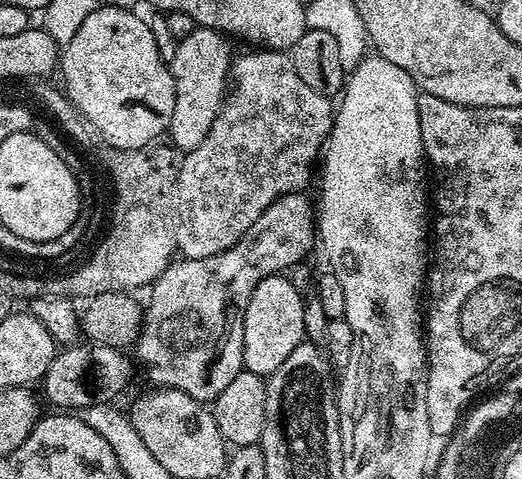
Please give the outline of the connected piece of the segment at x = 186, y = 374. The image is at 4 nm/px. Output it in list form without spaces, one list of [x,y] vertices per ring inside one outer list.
[[[299,190],[289,192],[280,198],[276,198],[276,202],[272,202],[272,206],[268,206],[268,210],[264,210],[260,214],[260,218],[256,218],[256,222],[252,222],[252,226],[240,237],[234,245],[228,250],[212,254],[208,258],[185,258],[175,259],[163,273],[160,274],[152,287],[149,289],[150,305],[147,303],[144,308],[142,317],[142,332],[138,335],[136,351],[138,351],[138,360],[146,367],[146,376],[151,380],[151,385],[159,388],[175,388],[181,392],[188,392],[192,398],[203,402],[213,402],[224,390],[231,385],[232,380],[244,369],[242,362],[242,347],[244,346],[244,310],[248,310],[248,298],[252,294],[252,290],[256,290],[258,283],[266,276],[282,274],[293,267],[294,264],[301,264],[307,259],[309,252],[316,248],[316,208],[306,197],[305,191]]]

